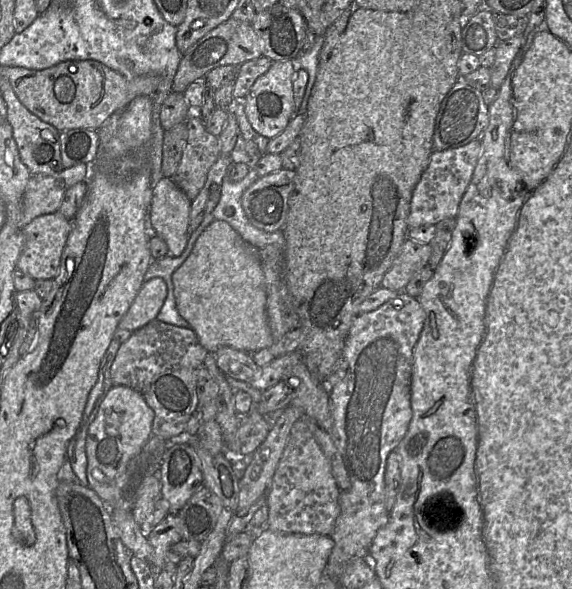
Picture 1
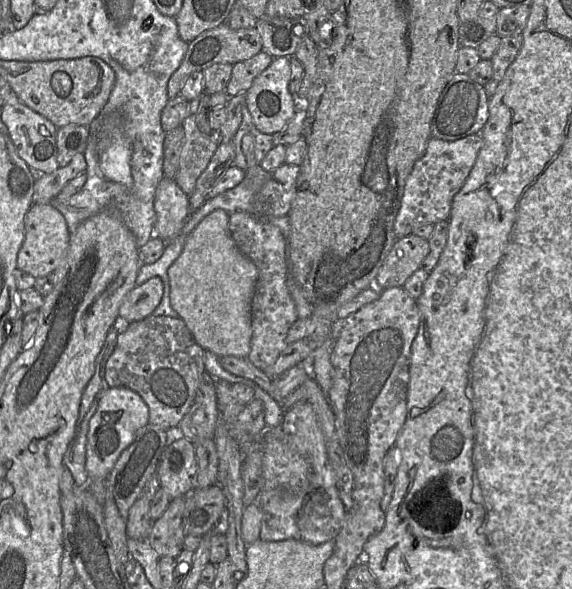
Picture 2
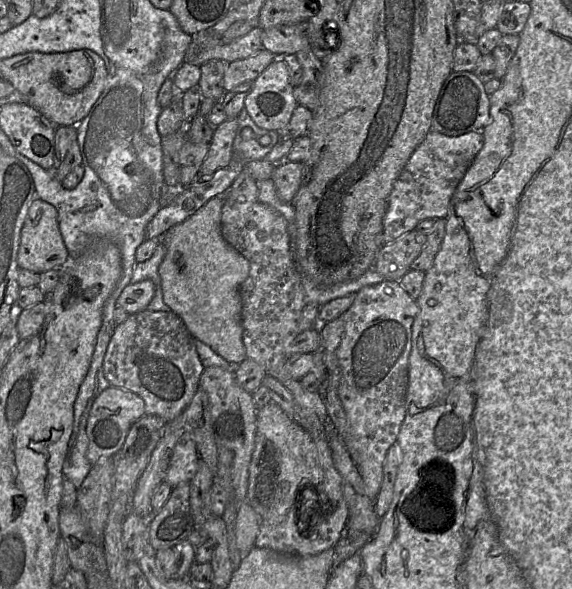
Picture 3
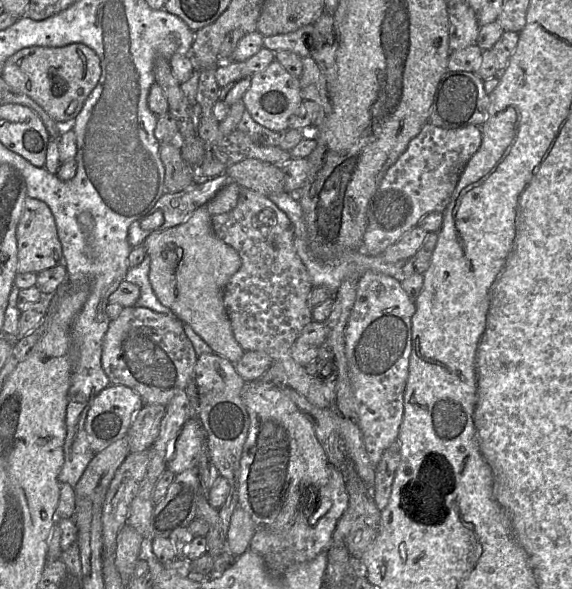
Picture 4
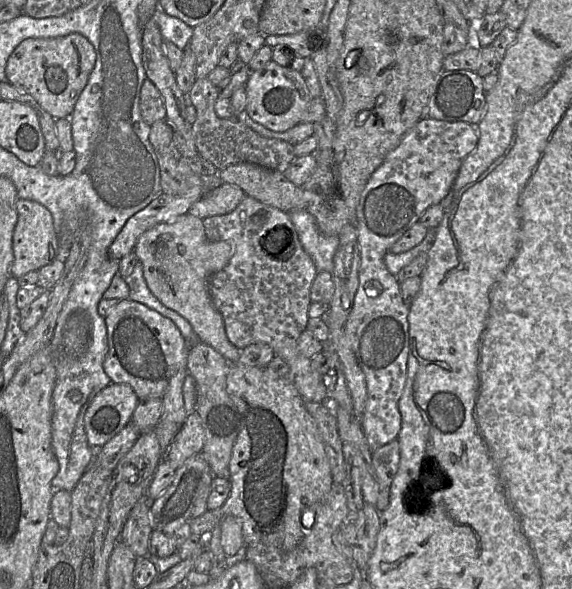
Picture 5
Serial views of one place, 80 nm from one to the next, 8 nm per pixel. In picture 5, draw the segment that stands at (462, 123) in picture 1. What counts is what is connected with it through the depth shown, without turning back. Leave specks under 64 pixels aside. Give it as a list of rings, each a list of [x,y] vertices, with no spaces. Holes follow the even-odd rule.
[[[443,70],[437,78],[429,99],[426,117],[447,122],[466,122],[477,125],[486,110],[486,93],[483,78],[470,70]]]

